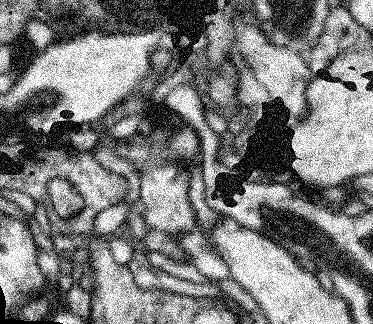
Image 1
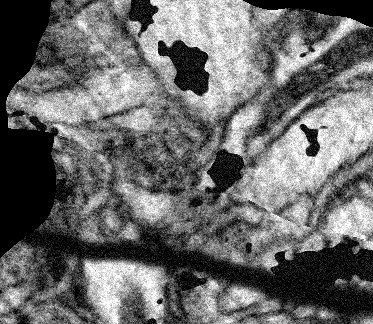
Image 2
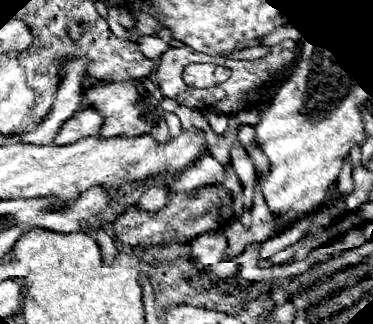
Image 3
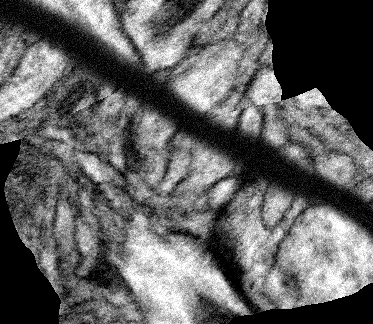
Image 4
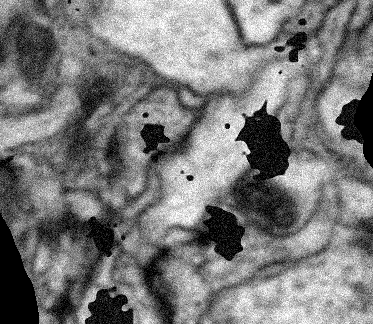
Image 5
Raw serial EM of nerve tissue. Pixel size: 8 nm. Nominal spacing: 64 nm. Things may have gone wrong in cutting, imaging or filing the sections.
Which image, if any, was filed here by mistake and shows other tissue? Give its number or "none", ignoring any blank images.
none

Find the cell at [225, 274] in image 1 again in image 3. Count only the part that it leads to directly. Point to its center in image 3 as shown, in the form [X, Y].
[44, 132]

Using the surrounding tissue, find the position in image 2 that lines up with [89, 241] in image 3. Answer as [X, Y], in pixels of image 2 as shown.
[209, 123]

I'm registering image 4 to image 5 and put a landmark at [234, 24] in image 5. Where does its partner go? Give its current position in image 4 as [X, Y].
[137, 53]

